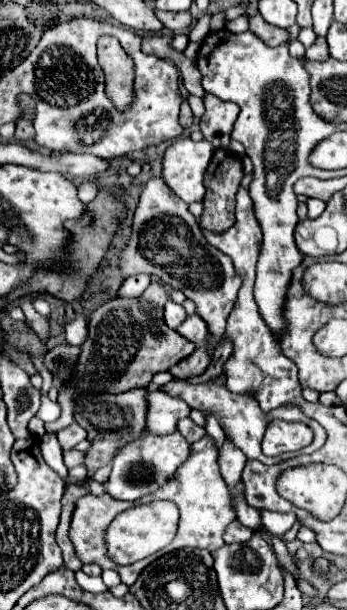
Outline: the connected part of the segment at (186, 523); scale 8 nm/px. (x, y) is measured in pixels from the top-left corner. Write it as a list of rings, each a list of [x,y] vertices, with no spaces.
[[[205,435],[201,441],[193,443],[189,459],[185,461],[185,465],[179,467],[179,471],[167,485],[169,485],[169,501],[173,501],[179,507],[181,521],[175,539],[163,551],[169,553],[181,547],[199,547],[199,549],[215,551],[223,547],[225,545],[223,533],[227,525],[235,519],[235,511],[231,507],[229,487],[219,473],[215,441],[211,441],[211,437]]]

